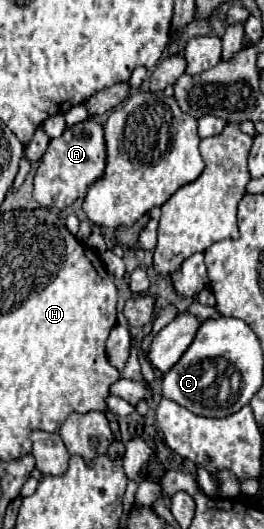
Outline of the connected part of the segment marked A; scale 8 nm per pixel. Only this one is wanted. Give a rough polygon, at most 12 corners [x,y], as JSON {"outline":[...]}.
{"outline":[[91,116],[49,142],[33,198],[59,210],[85,198],[107,166]]}

